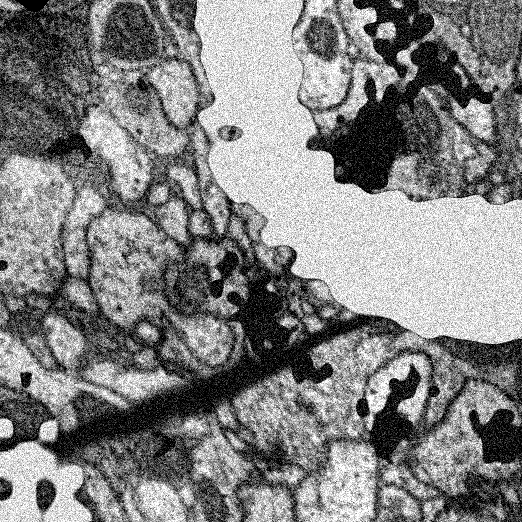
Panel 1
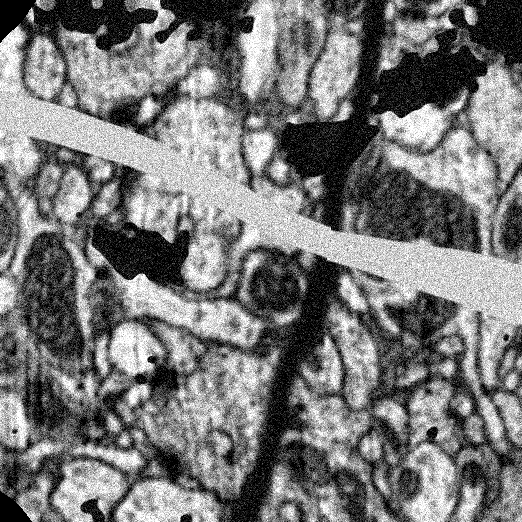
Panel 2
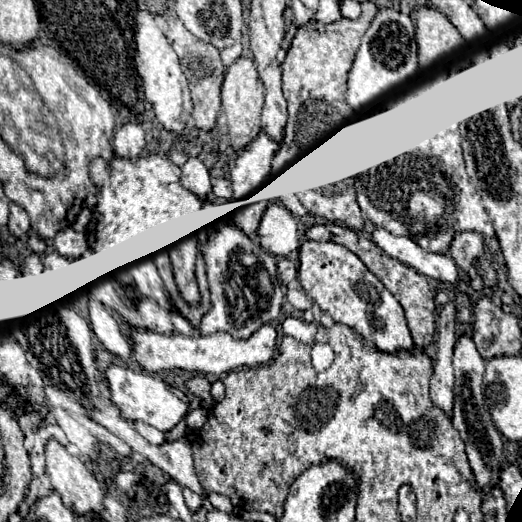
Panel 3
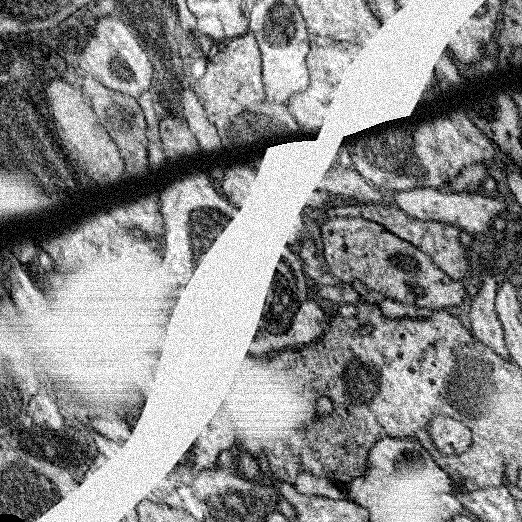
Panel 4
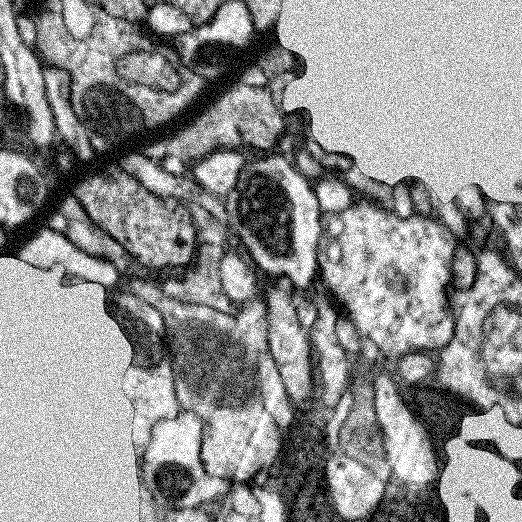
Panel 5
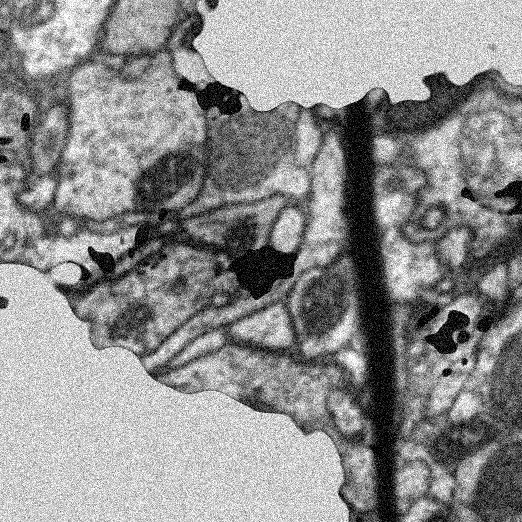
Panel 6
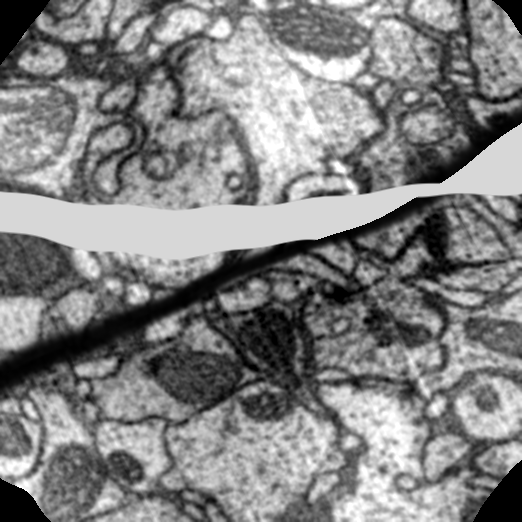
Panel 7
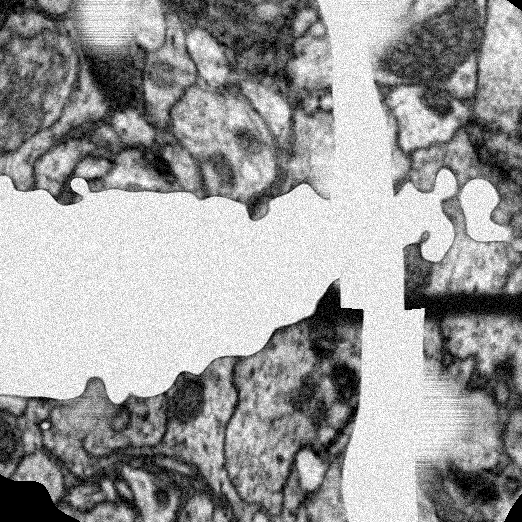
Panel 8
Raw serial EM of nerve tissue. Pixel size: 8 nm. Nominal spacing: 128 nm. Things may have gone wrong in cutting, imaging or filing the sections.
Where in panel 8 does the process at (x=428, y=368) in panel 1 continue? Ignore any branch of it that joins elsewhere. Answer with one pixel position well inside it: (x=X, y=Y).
(x=159, y=500)

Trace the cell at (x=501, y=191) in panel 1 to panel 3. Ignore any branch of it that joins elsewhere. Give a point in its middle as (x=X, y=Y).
(x=495, y=332)

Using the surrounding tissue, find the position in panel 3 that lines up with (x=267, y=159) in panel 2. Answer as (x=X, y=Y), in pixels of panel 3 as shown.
(x=208, y=184)

